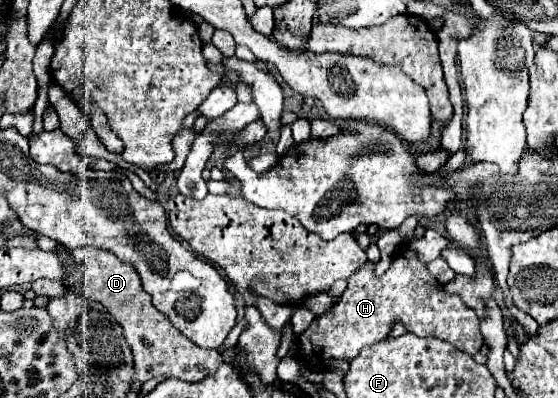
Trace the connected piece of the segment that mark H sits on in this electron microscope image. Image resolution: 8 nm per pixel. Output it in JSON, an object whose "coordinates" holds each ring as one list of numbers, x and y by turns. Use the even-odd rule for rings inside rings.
{"coordinates":[[408,243,392,259,382,277,376,277,374,269,376,263,366,261,362,269,350,275,344,295,326,313,314,317,304,333,294,335,300,357,304,357,308,363,320,365,324,365,328,357,352,361,364,347,386,339,394,323,402,323,406,331,420,337,444,339,470,355,480,351,484,345,480,319,470,307,464,305,460,295,444,291,442,283,428,273,426,263]]}

